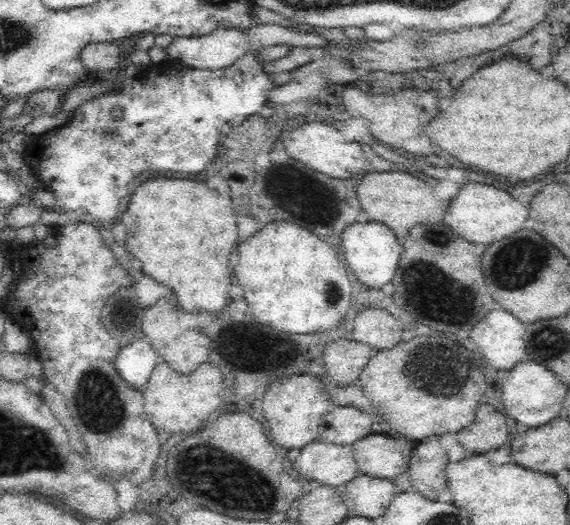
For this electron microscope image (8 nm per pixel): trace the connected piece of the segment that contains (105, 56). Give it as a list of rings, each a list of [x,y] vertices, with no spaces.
[[[99,42],[87,44],[81,51],[81,61],[84,67],[95,74],[118,67],[119,57],[123,51],[115,42]]]

